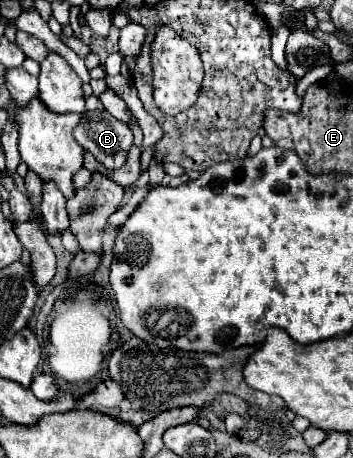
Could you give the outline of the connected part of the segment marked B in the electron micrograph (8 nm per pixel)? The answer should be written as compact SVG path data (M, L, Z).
M85 111L73 137L107 169L119 169L133 145L131 129L107 111Z

